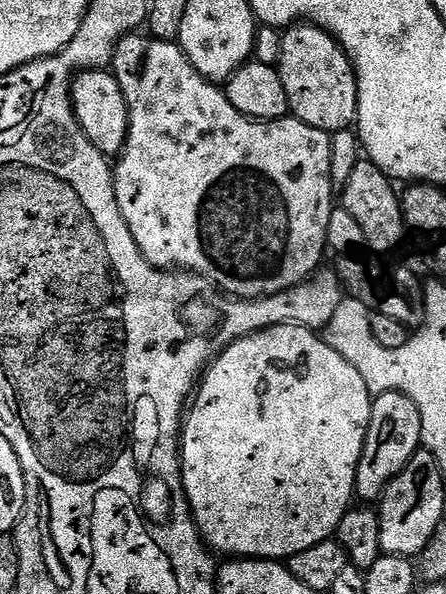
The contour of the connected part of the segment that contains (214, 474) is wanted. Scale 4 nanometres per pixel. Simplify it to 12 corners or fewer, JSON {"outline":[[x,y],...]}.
{"outline":[[296,323],[219,352],[181,424],[223,557],[286,561],[356,498],[372,393]]}

